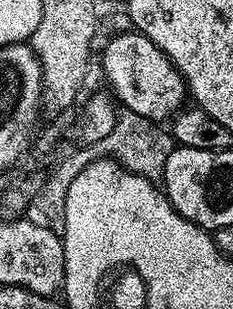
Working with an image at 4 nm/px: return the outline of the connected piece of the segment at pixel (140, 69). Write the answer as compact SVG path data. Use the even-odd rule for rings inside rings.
M135 31L109 37L109 41L104 45L104 77L108 80L107 88L111 96L124 109L134 111L134 115L142 115L142 119L164 123L185 108L184 77L172 66L170 59L159 47L150 43L146 35Z

